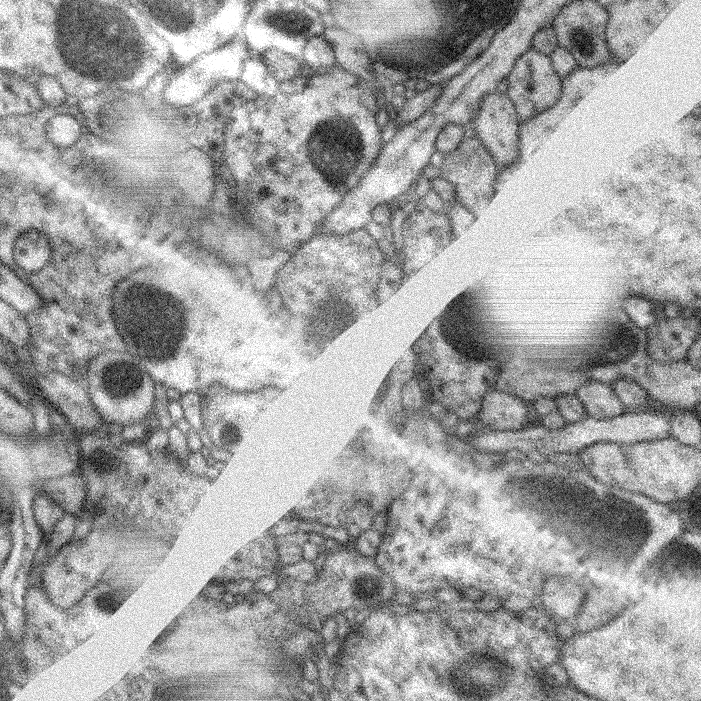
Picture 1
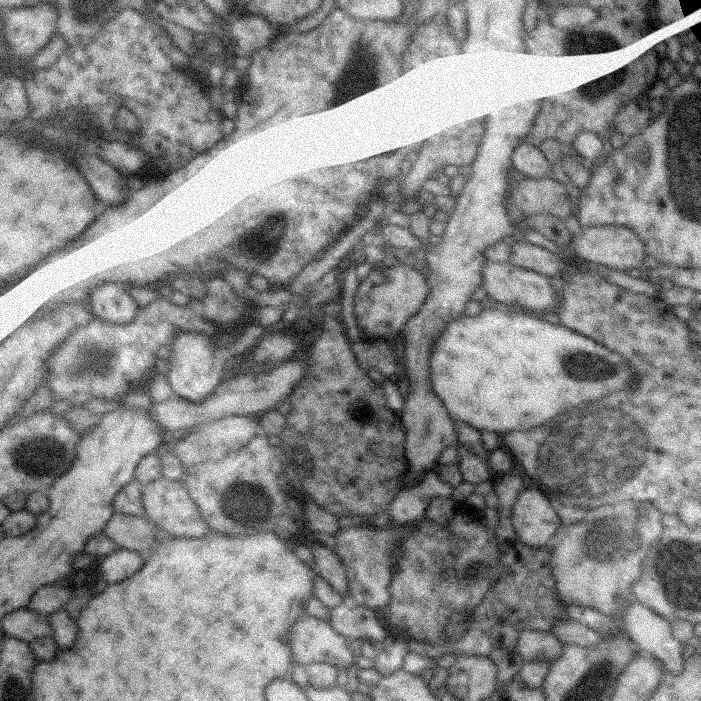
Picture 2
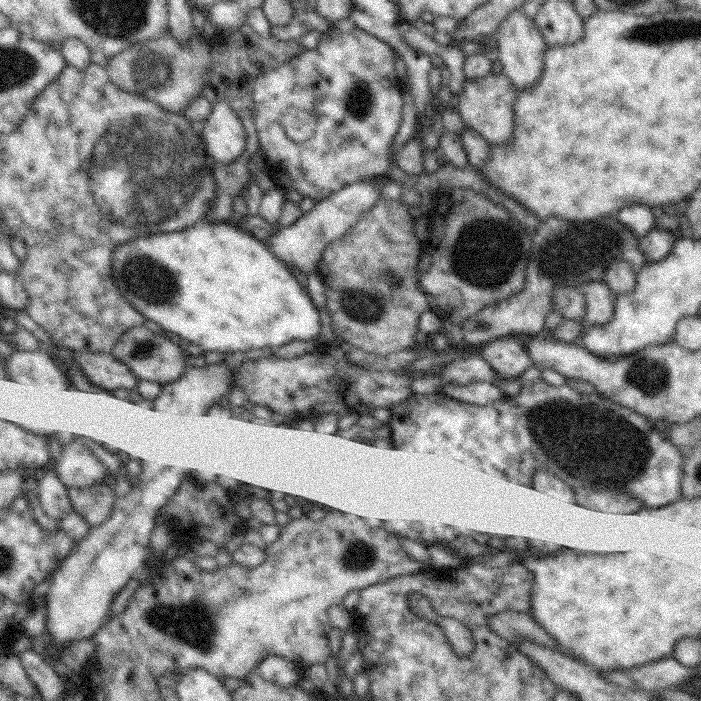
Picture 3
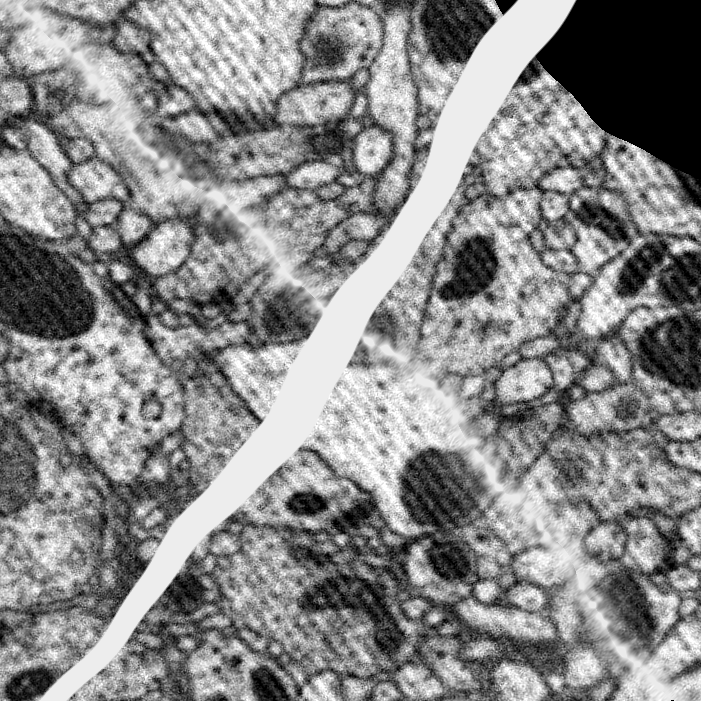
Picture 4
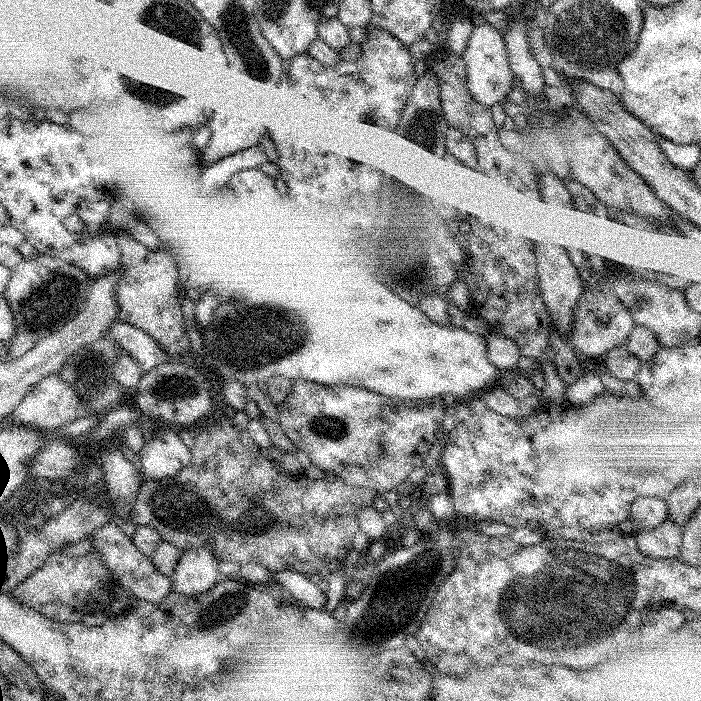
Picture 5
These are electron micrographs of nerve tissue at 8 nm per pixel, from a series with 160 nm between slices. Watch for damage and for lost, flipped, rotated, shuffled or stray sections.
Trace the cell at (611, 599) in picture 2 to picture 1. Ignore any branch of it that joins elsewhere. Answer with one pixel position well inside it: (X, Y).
(119, 116)

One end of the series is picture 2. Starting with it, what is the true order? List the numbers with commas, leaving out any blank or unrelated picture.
2, 3, 1, 4, 5

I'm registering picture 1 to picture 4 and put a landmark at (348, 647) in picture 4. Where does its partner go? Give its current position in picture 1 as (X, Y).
(106, 508)

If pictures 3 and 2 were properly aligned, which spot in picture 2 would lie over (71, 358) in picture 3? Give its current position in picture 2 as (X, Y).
(608, 273)

